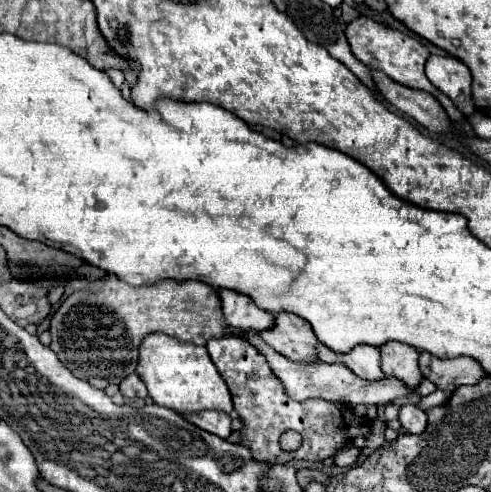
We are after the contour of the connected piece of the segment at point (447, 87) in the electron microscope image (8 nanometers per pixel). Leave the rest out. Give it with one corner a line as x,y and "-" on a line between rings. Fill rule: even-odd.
431,55
425,65
429,81
445,93
463,115
473,115
475,107
471,101
471,73
469,69
449,55

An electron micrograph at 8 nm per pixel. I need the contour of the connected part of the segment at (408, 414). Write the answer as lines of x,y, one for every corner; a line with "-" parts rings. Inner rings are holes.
403,405
399,421
407,433
423,433
427,427
427,415
415,405

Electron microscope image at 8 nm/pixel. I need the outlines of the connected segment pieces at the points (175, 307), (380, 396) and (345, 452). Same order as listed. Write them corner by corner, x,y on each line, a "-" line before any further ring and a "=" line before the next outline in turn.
105,275
103,279
97,279
89,283
89,287
69,295
63,305
57,309
57,313
51,319
51,335
53,343
51,349
59,357
61,363
79,379
89,381
97,389
105,389
111,383
121,383
127,375
135,373
137,367
137,355
139,345
145,335
163,331
169,337
175,337
179,341
189,341
195,345
205,345
209,339
217,339
227,335
227,321
221,313
221,299
219,291
211,285
205,285
201,281
163,281
159,285
145,285
145,287
133,287
115,275
=
243,333
243,337
247,337
265,357
267,357
267,363
269,367
273,369
275,377
279,377
279,381
285,385
285,391
289,397
293,397
295,401
305,401
305,399
327,399
327,401
337,401
337,403
345,403
345,405
359,405
359,403
365,403
365,405
387,405
387,403
393,403
401,397
407,397
407,395
419,395
419,397
425,397
433,393
437,387
429,381
429,379
423,379
417,389
409,389
403,381
399,381
397,377
383,377
381,381
367,381
367,379
361,379
357,375
353,375
349,369
345,369
343,363
335,363
335,365
327,365
323,361
319,363
311,363
311,365
299,365
299,363
293,363
289,361
287,357
283,357
281,353
277,353
273,347
269,347
265,341
261,341
261,337
257,333
=
349,445
349,447
341,449
341,451
333,457
333,461
335,461
335,465
337,465
337,467
349,467
349,465
353,465
353,463
355,463
357,455
359,455
359,449
357,449
357,447
353,447
353,445

